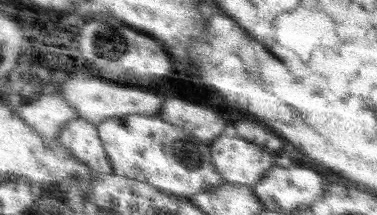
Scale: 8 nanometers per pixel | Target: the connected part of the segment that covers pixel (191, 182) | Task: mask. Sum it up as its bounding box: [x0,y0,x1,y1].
[96,114,227,197]

